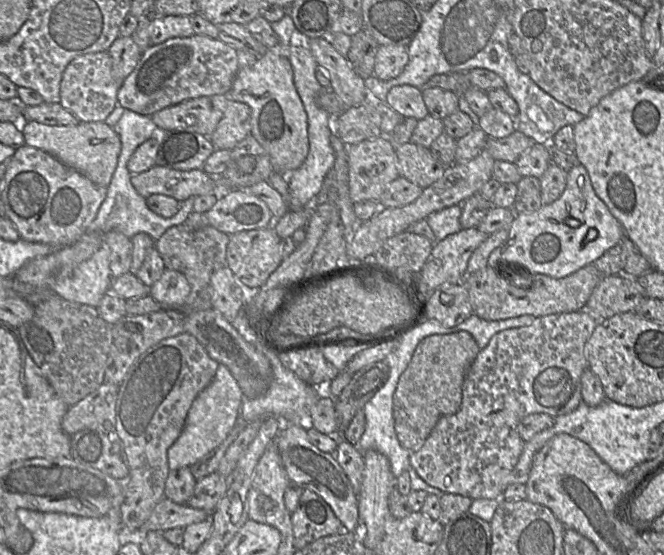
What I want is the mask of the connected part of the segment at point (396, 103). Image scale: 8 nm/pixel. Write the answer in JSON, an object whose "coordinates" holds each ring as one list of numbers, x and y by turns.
{"coordinates":[[411,85,391,88,385,103,403,117,421,120,429,115,422,97,422,90]]}

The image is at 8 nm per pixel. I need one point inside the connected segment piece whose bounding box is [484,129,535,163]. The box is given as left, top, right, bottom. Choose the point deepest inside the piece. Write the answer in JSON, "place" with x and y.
{"place":[510,148]}

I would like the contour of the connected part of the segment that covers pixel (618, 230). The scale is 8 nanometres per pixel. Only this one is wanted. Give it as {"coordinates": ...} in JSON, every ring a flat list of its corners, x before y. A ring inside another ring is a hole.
{"coordinates":[[579,163,568,172,566,188,557,200,537,211,516,214,508,239,492,251,488,265,501,275,511,272,512,279,513,274,516,278,529,274,564,278,592,264,624,236,622,224,598,197,586,168]]}

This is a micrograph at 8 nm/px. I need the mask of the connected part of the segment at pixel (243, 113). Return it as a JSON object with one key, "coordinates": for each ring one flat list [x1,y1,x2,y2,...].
{"coordinates":[[228,99,224,115,209,137,215,150,232,150,250,134,250,107,245,103]]}

